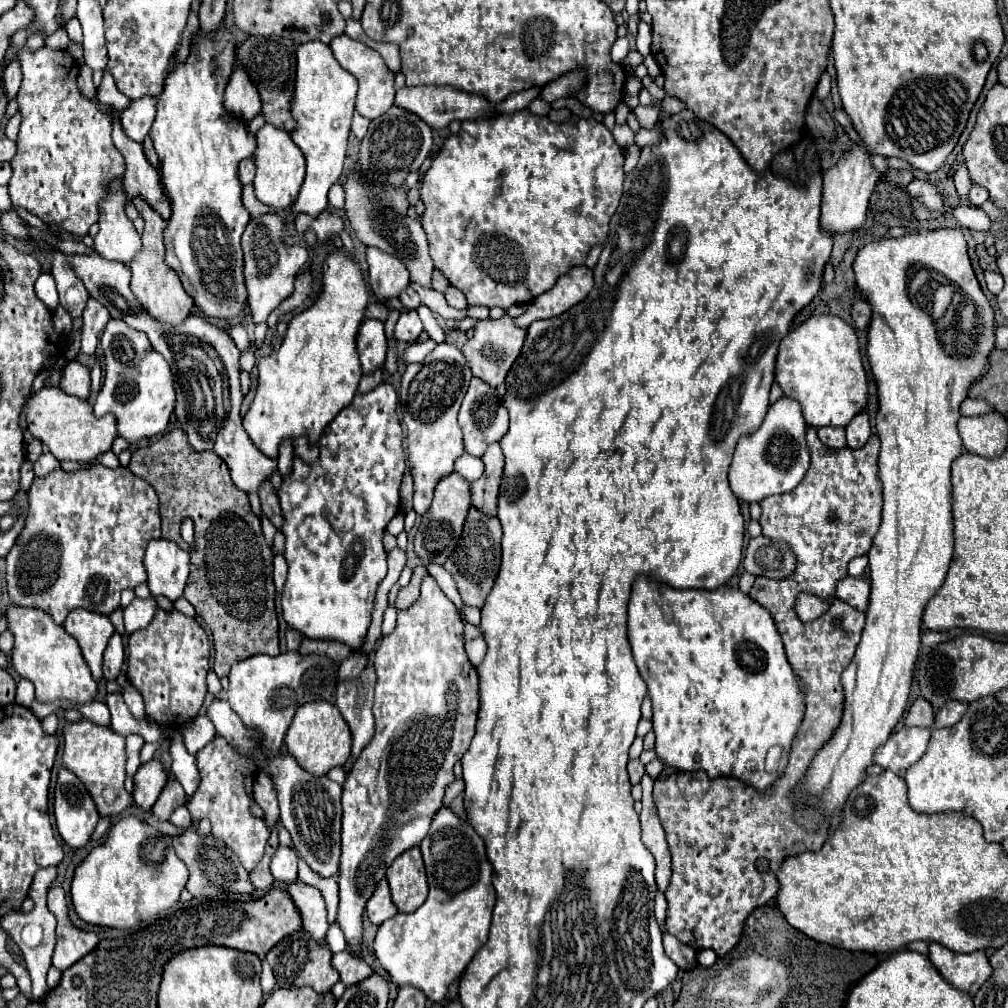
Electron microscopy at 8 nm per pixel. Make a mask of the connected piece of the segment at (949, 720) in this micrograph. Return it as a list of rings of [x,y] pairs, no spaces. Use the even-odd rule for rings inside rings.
[[[950,700],[948,704],[944,704],[944,708],[940,708],[936,712],[936,728],[946,728],[946,726],[954,726],[966,712],[968,704],[958,702],[958,700]]]

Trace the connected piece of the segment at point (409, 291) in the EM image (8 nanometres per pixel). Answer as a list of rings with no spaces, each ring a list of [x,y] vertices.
[[[408,286],[402,294],[400,294],[400,302],[408,308],[408,310],[416,310],[422,302],[420,302],[420,296],[416,294],[416,290],[412,286]]]

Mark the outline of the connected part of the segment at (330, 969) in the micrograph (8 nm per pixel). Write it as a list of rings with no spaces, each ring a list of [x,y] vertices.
[[[300,930],[300,932],[294,932],[292,936],[286,936],[282,938],[268,954],[266,954],[266,960],[276,976],[276,986],[278,988],[298,988],[298,986],[310,986],[314,988],[316,992],[324,994],[328,992],[338,980],[340,980],[340,974],[338,970],[332,966],[332,952],[326,944],[326,940],[322,942],[316,942],[312,938],[310,932],[306,930]]]

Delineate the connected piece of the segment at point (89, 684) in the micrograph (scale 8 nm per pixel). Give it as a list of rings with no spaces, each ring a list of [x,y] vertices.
[[[8,604],[4,616],[8,622],[8,630],[12,630],[14,636],[12,666],[22,678],[28,678],[34,684],[38,702],[94,700],[98,686],[90,674],[88,664],[82,660],[78,642],[62,626],[56,626],[46,612],[36,608],[24,608],[18,604]]]

